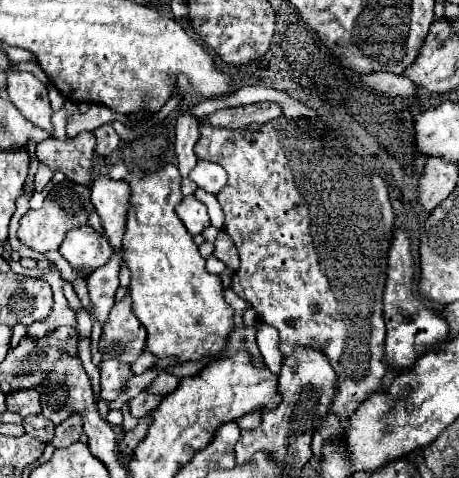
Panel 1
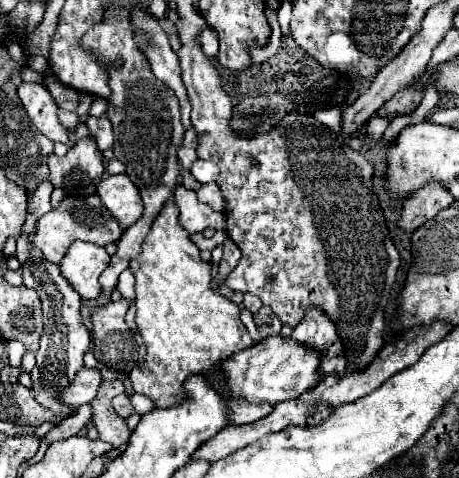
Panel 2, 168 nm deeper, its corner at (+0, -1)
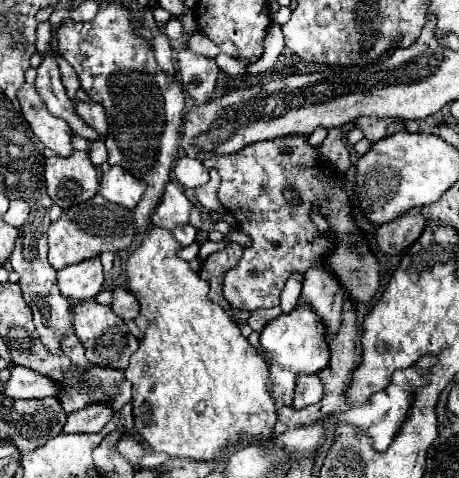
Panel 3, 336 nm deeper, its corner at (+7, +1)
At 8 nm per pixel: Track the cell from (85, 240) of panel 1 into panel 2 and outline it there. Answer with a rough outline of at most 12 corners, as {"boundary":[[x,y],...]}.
{"boundary":[[75,240],[59,266],[83,298],[101,294],[103,246]]}

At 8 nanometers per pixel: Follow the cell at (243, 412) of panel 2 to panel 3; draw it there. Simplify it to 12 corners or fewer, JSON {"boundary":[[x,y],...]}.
{"boundary":[[152,228],[128,262],[150,326],[134,428],[228,462],[272,438],[268,364]]}

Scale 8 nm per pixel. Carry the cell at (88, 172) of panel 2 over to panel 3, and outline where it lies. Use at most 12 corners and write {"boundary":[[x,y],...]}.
{"boundary":[[86,152],[48,158],[48,196],[62,210],[98,192]]}

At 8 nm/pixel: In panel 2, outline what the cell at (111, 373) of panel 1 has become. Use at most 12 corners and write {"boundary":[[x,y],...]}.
{"boundary":[[83,368],[61,402],[89,404],[103,382],[97,368]]}

